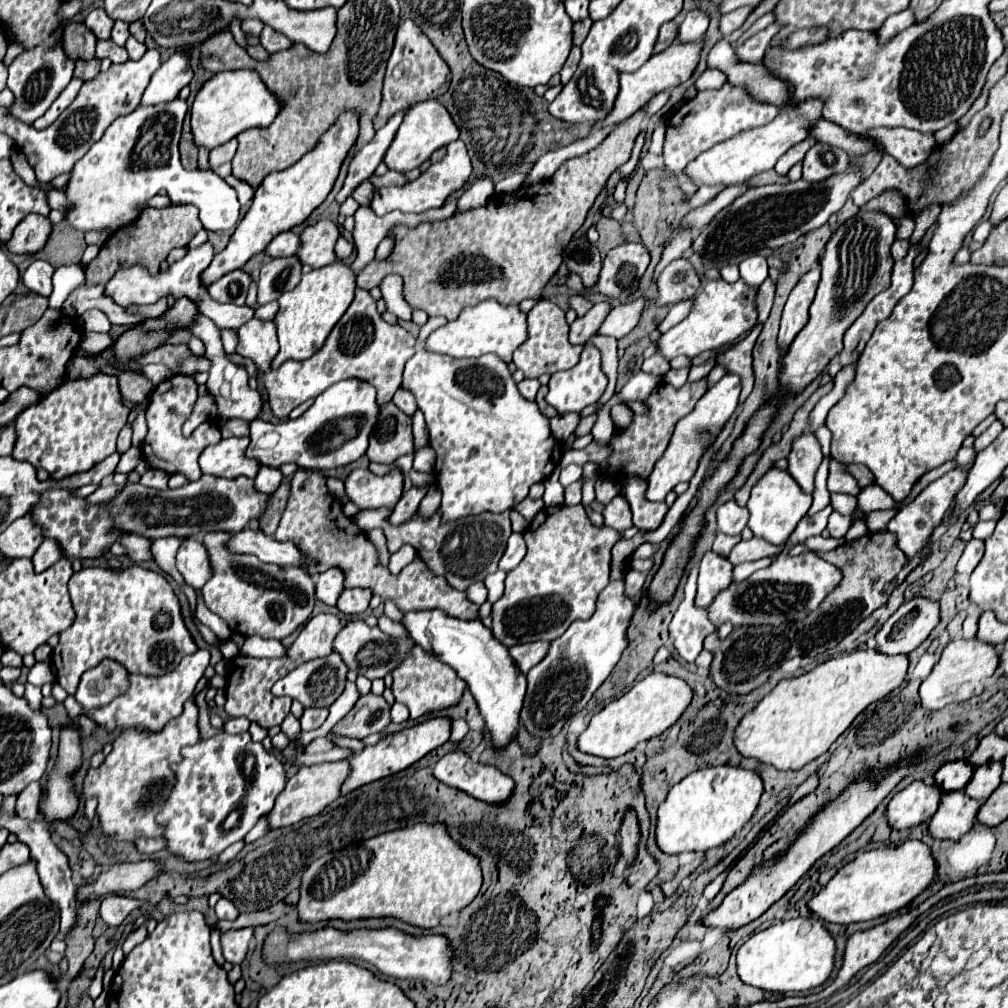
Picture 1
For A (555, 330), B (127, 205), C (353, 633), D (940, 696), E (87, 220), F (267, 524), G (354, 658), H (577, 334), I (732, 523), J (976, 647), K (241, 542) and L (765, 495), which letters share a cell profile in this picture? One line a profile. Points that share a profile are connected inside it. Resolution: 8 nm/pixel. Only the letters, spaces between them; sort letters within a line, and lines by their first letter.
A
B E
C G
D J
F
H
I
K
L

